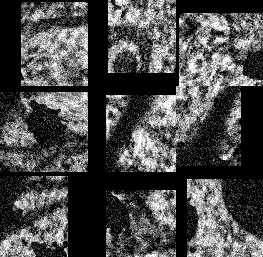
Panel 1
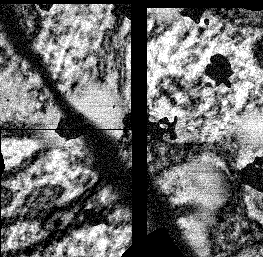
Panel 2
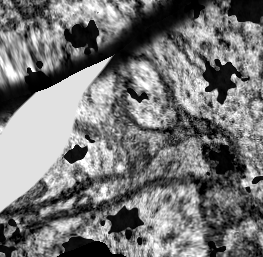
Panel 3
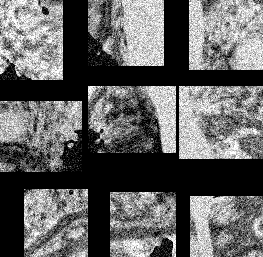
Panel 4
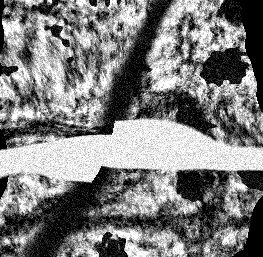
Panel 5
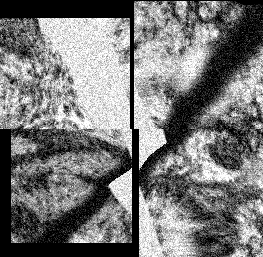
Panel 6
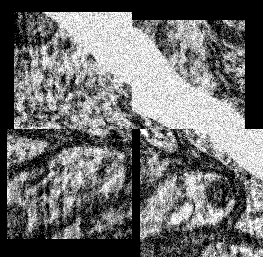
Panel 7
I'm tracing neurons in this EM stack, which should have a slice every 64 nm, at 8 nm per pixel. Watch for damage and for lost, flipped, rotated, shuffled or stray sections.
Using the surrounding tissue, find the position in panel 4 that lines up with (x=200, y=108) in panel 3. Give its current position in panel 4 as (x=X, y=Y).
(x=213, y=106)

